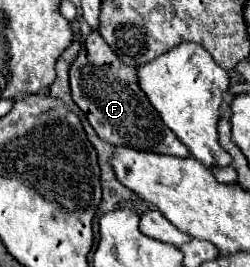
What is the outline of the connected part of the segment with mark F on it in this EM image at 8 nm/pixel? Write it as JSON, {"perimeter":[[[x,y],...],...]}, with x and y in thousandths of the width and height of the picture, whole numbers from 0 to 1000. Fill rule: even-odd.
{"perimeter":[[[360,124],[336,191],[320,191],[280,243],[280,326],[296,386],[344,423],[344,446],[392,513],[424,536],[456,551],[528,551],[552,566],[664,573],[704,588],[760,581],[736,536],[648,461],[648,446],[632,446],[616,401],[600,401],[600,378],[552,311],[544,258],[496,243],[400,131]]]}

